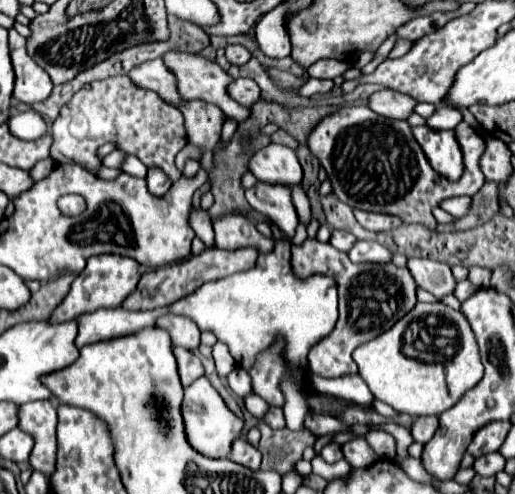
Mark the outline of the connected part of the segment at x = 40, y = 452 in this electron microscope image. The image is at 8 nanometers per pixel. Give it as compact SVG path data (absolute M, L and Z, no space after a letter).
M29 402L21 406L19 428L29 432L35 438L35 448L31 452L31 466L45 474L51 474L53 460L57 452L55 430L57 430L57 412L51 402Z

